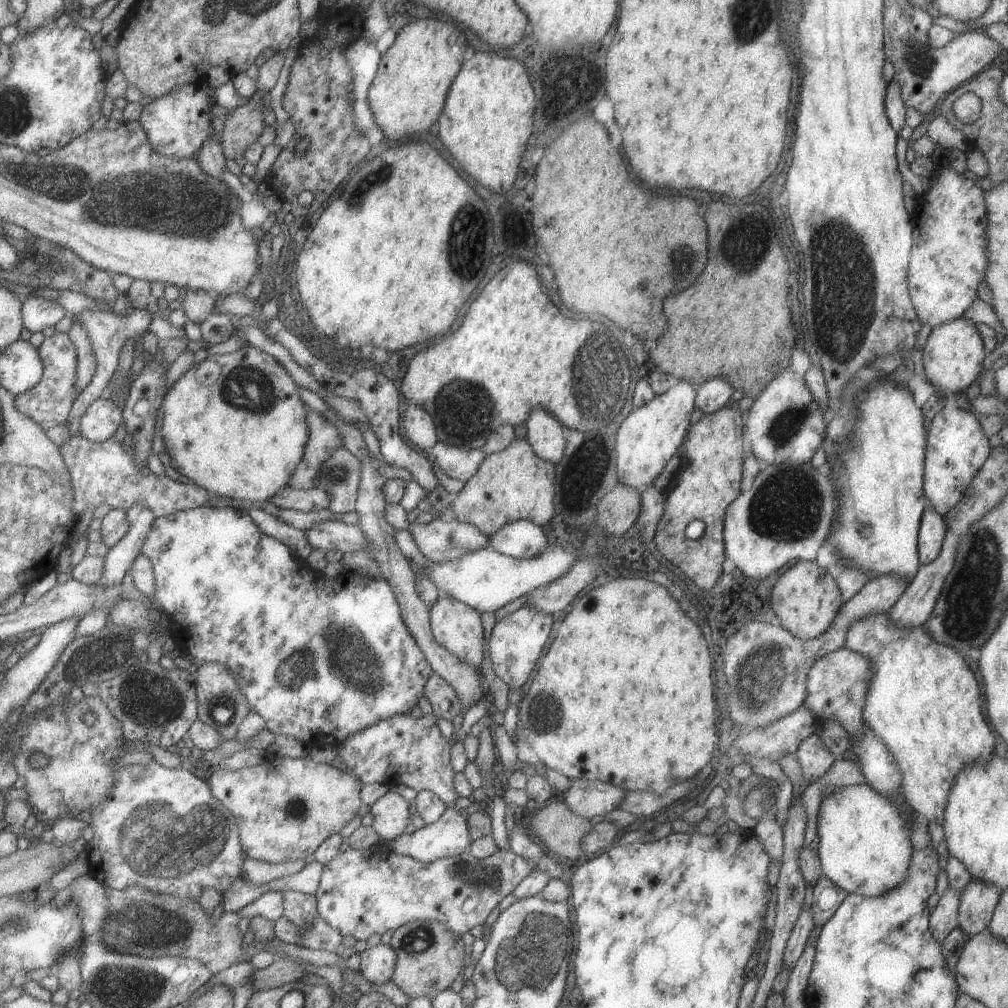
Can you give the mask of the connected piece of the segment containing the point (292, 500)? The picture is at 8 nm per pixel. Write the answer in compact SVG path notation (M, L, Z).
M285 487L279 490L273 498L269 498L280 509L295 511L320 511L331 508L331 492L327 488L314 488L311 490L297 490Z

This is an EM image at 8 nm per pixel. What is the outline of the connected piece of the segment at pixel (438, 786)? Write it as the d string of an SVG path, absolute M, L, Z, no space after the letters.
M397 714L352 733L338 748L341 761L364 784L402 784L416 792L435 792L448 807L454 808L458 796L456 770L452 763L452 745L441 734L435 714L415 718L411 714Z

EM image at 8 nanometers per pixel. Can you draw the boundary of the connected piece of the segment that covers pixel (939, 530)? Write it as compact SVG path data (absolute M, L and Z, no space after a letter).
M925 507L917 537L917 552L920 565L931 564L939 551L946 533L945 518L931 507Z

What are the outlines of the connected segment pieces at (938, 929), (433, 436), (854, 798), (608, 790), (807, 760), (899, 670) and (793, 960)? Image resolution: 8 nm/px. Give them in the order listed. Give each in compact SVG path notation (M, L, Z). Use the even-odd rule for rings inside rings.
M947 887L930 914L929 930L937 944L941 944L949 932L958 926L958 896L955 890Z
M407 403L405 411L405 434L414 446L431 451L440 441L433 417L417 404Z
M866 783L837 789L821 800L816 816L816 834L819 840L816 853L822 874L835 886L842 888L846 894L859 894L859 896L881 896L887 890L901 886L907 878L907 868L911 858L907 824L903 822L895 806Z
M581 778L569 781L570 786L564 792L564 801L577 816L590 819L593 816L607 814L615 810L623 800L624 790L613 784Z
M817 732L801 740L795 756L805 784L815 782L835 762L833 754L823 745Z
M877 612L849 624L844 647L863 654L875 670L865 694L862 719L893 754L893 760L901 772L899 788L903 800L927 822L942 826L947 794L957 772L967 764L985 764L989 762L991 754L1000 751L981 716L981 694L973 672L965 664L962 654L951 646L937 644L922 626L897 628L887 620L885 614Z
M803 908L803 910L799 912L799 918L795 920L795 924L791 929L791 934L787 939L782 956L782 966L789 968L789 972L791 972L793 966L797 964L797 959L801 956L801 953L805 948L807 936L809 936L813 924L811 909L809 910L809 908L807 908L807 910L805 910L805 908Z

